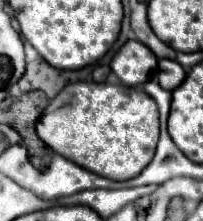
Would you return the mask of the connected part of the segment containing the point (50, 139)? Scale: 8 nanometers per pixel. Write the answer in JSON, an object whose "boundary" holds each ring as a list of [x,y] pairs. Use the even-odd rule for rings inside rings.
{"boundary":[[[67,84],[37,120],[39,138],[61,156],[111,180],[131,180],[153,160],[159,110],[151,96],[123,84]]]}

